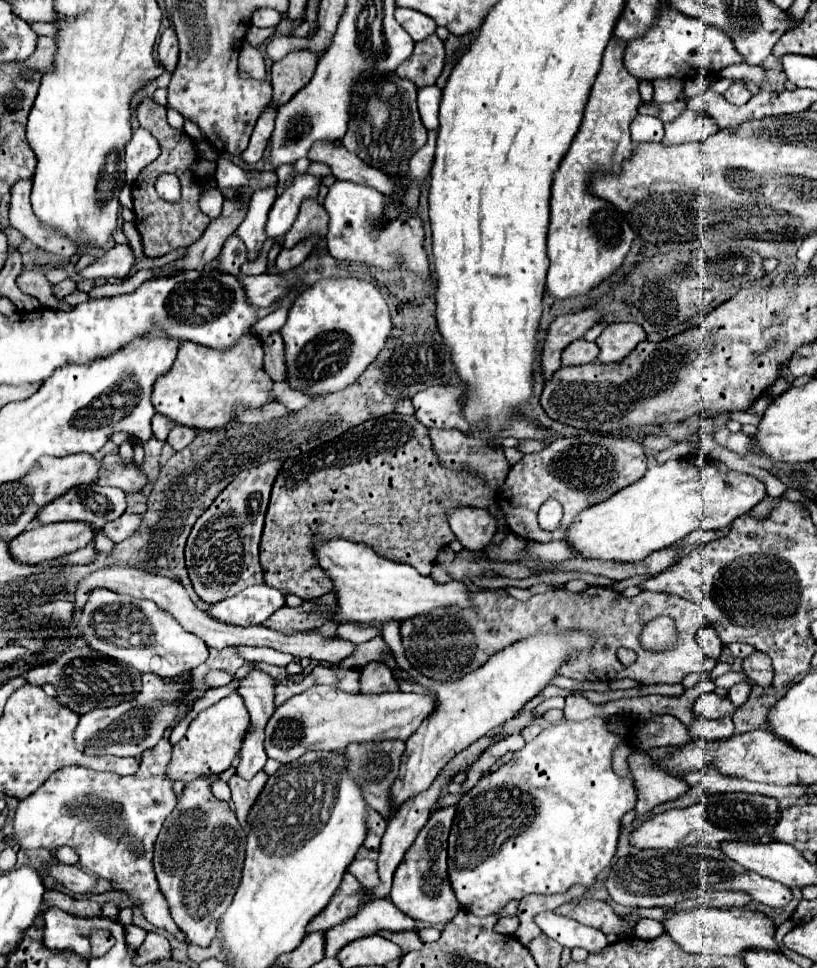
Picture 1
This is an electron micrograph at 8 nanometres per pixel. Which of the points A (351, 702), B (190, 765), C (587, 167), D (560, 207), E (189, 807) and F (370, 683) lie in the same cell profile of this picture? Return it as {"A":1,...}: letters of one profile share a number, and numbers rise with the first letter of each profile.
{"A":1,"B":2,"C":3,"D":3,"E":4,"F":5}

